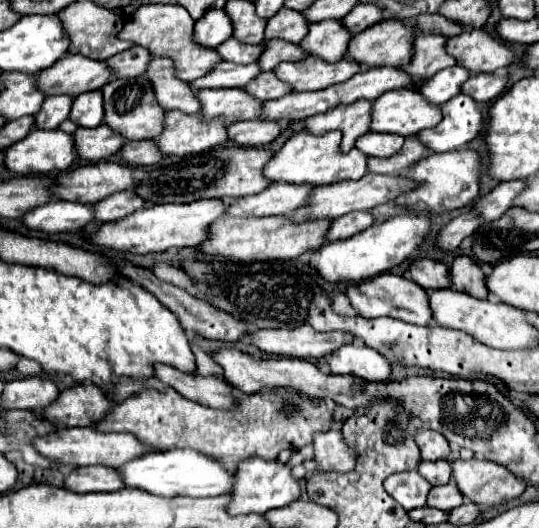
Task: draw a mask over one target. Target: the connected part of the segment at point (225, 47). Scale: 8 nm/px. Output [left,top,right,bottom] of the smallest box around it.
[217,36,265,64]

